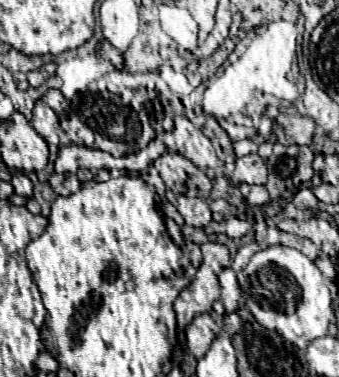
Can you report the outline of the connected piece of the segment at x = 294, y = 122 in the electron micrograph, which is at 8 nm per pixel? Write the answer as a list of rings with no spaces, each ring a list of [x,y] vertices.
[[[268,107],[266,115],[274,121],[274,133],[282,145],[310,145],[314,137],[314,121],[302,115],[290,115],[276,107]]]

